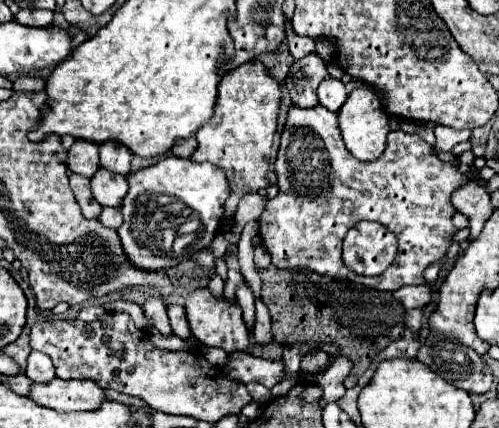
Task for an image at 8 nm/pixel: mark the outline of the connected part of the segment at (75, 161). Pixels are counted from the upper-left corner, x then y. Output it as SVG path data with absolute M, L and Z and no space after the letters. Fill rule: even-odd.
M76 141L72 145L72 149L68 151L66 165L68 165L70 173L76 173L76 175L92 179L96 169L100 169L98 147L96 145L88 145L88 141Z

